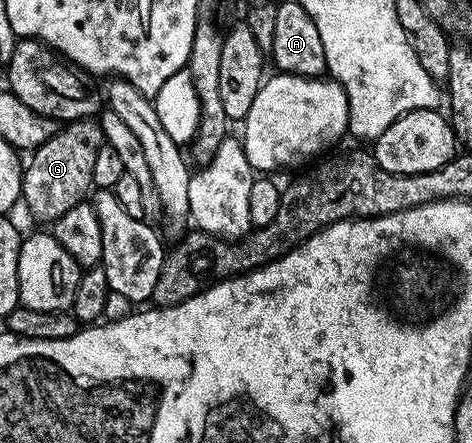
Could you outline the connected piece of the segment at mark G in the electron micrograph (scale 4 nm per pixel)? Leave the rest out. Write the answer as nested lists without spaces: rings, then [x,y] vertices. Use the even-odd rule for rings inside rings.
[[[98,119],[72,120],[64,123],[55,137],[30,153],[31,164],[23,169],[22,203],[39,220],[53,222],[61,214],[84,203],[93,188],[93,161],[105,147],[103,131]],[[87,191],[88,196],[87,196]]]

